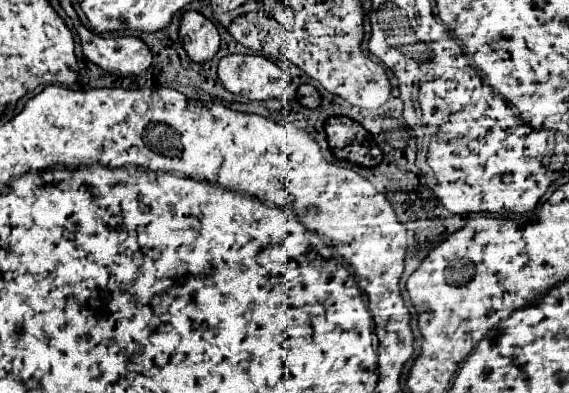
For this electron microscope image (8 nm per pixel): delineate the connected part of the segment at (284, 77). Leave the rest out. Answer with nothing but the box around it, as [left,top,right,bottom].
[217,54,291,100]

